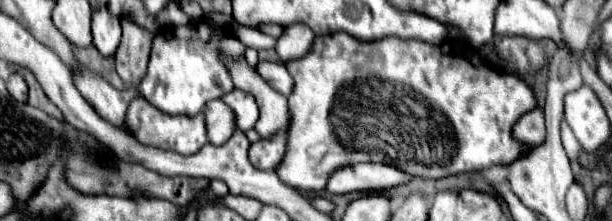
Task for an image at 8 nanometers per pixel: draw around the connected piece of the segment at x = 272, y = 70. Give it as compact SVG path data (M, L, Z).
M259 62L257 72L261 78L273 86L273 90L281 92L283 96L289 96L293 90L293 78L289 76L287 68L279 62Z

